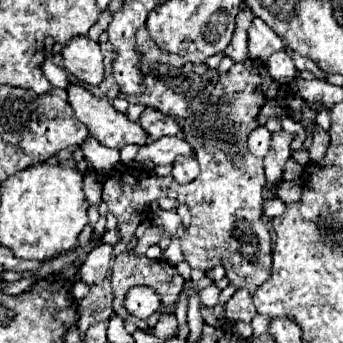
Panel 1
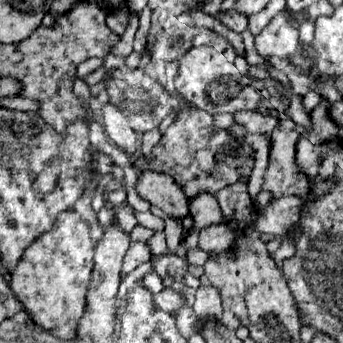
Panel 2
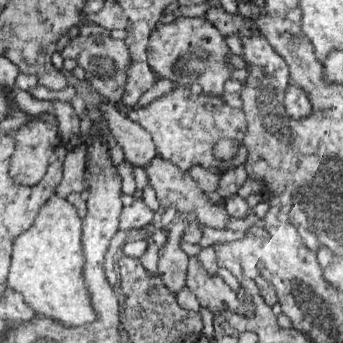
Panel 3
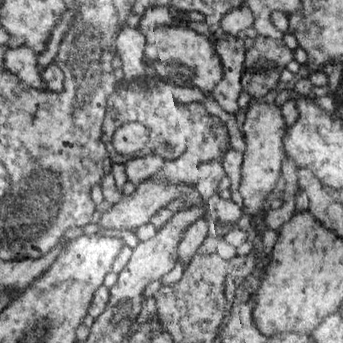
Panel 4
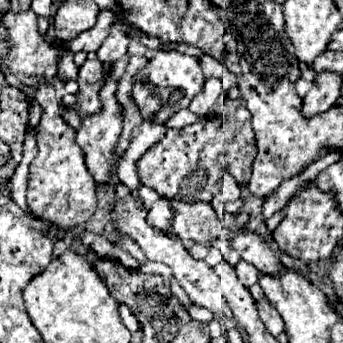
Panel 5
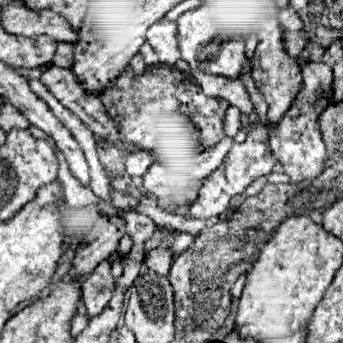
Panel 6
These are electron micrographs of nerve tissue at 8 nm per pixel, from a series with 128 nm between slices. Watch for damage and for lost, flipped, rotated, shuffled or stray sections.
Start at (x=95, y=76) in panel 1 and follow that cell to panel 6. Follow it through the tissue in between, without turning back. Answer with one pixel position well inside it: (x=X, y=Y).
(x=160, y=181)

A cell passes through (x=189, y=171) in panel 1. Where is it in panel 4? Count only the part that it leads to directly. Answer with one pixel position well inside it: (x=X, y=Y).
(x=193, y=239)

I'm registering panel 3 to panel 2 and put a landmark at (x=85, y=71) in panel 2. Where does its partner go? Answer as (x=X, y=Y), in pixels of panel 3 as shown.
(x=65, y=44)

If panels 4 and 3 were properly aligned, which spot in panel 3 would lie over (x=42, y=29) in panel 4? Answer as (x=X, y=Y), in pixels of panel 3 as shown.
(x=306, y=44)

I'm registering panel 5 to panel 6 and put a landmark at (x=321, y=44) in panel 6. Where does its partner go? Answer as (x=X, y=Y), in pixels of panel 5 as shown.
(x=44, y=97)

